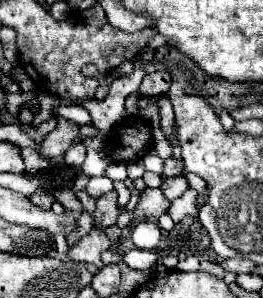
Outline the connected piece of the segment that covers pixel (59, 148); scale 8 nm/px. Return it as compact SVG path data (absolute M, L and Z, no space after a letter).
M58 118L58 126L44 136L44 142L40 146L40 154L50 162L52 158L64 156L64 152L68 150L68 146L72 142L78 142L78 124L66 120L66 118Z

